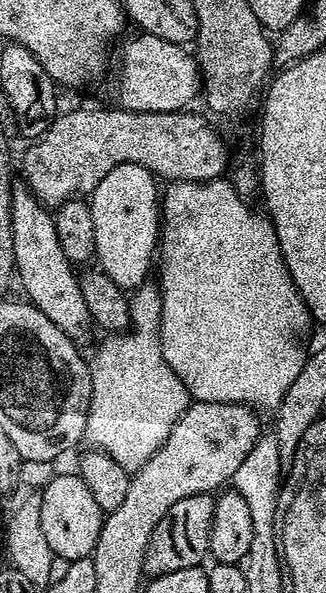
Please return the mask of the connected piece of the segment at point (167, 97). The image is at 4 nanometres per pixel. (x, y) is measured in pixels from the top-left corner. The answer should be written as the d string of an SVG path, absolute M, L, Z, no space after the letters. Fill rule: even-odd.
M144 32L134 33L134 38L121 50L121 71L117 74L117 98L120 109L138 110L139 112L155 112L156 114L175 114L184 111L193 102L193 97L198 97L202 89L201 71L197 59L189 54L184 45L171 40L163 40L154 34Z

